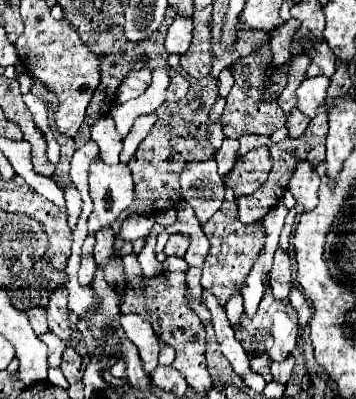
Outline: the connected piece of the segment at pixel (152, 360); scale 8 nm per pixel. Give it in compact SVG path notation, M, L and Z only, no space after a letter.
M122 314L120 316L122 330L128 336L130 342L136 344L142 366L150 374L158 366L158 352L160 352L160 338L154 334L152 326L148 324L146 318L136 316L136 314Z

